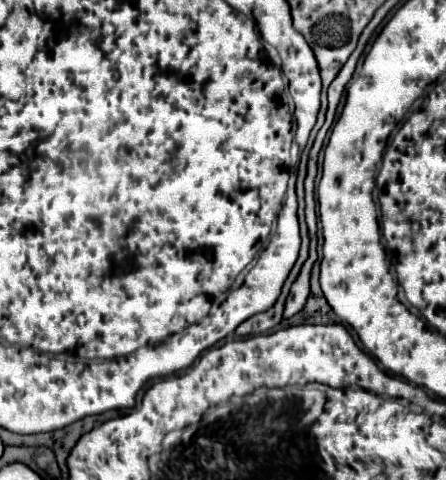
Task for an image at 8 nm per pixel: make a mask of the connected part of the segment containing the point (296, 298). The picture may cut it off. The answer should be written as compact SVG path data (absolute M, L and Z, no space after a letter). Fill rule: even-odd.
M310 232L309 244L309 256L302 266L302 272L300 276L296 278L296 282L292 284L292 290L290 290L290 296L286 300L286 310L284 310L284 318L290 318L294 316L296 312L300 312L310 296L310 272L312 272L312 266L316 262L316 232Z

